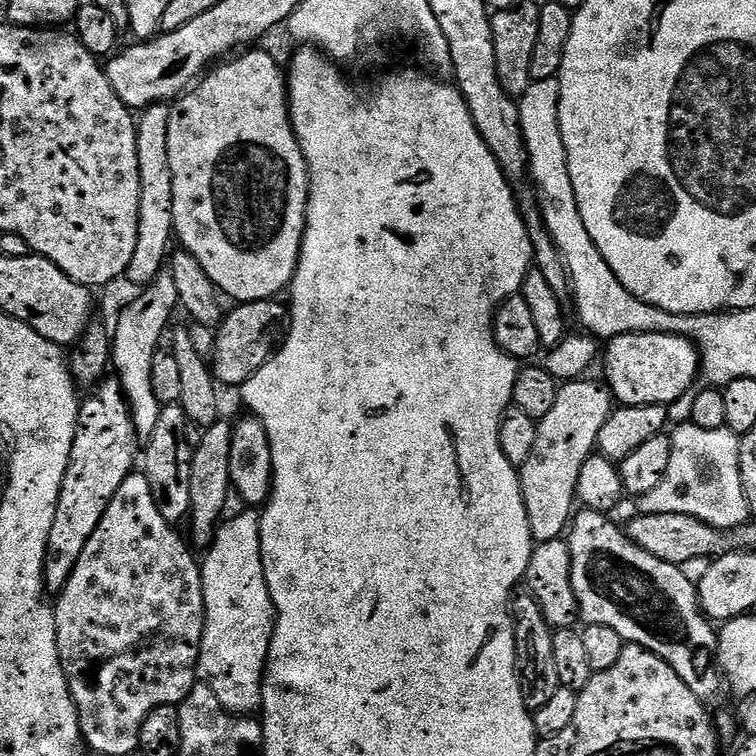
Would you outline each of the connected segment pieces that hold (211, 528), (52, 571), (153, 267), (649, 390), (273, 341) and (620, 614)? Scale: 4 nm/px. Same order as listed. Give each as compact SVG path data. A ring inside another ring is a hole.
M218 422L214 426L203 429L200 445L195 445L192 453L192 473L190 474L190 498L192 506L192 536L190 540L197 549L207 549L216 538L216 529L225 515L224 503L228 500L232 488L230 476L230 450L233 434L231 423Z
M105 378L91 389L90 395L92 397L85 399L80 406L74 446L70 450L70 462L66 466L66 478L62 478L58 506L54 510L54 526L50 526L50 538L44 555L44 587L52 594L58 594L64 589L66 582L70 582L70 574L74 574L74 566L78 566L78 558L82 558L82 550L86 550L90 534L98 530L98 522L102 522L106 506L110 506L114 494L118 494L118 486L122 486L122 482L126 482L126 478L134 471L132 463L136 460L138 443L123 386L116 378Z
M151 104L139 113L138 138L138 241L126 276L147 286L165 267L170 256L168 243L174 240L174 174L170 170L170 114L168 104Z
M633 330L630 334L615 336L607 341L602 352L606 387L613 397L624 406L650 406L651 404L669 405L680 400L687 392L693 391L692 383L701 375L700 351L696 344L684 336L663 330Z
M279 299L246 300L235 305L215 329L216 341L210 352L210 367L217 385L236 384L243 386L254 373L275 353L286 332L290 312L280 305Z
M577 511L566 536L572 555L572 581L580 607L580 620L585 625L610 626L618 630L627 643L650 650L671 666L674 674L694 690L699 700L711 702L719 694L720 684L722 688L722 673L714 663L713 652L717 629L700 608L697 585L691 584L682 574L680 565L667 564L662 558L654 558L654 554L646 554L646 550L628 539L623 527L615 528L608 519L602 512Z

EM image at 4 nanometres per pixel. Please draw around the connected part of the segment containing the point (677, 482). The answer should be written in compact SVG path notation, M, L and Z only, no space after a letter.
M689 422L675 425L671 438L672 453L670 466L666 466L666 478L662 478L650 494L639 497L639 511L643 514L686 514L721 530L749 523L748 499L740 473L741 437L729 428L702 430L702 426Z

